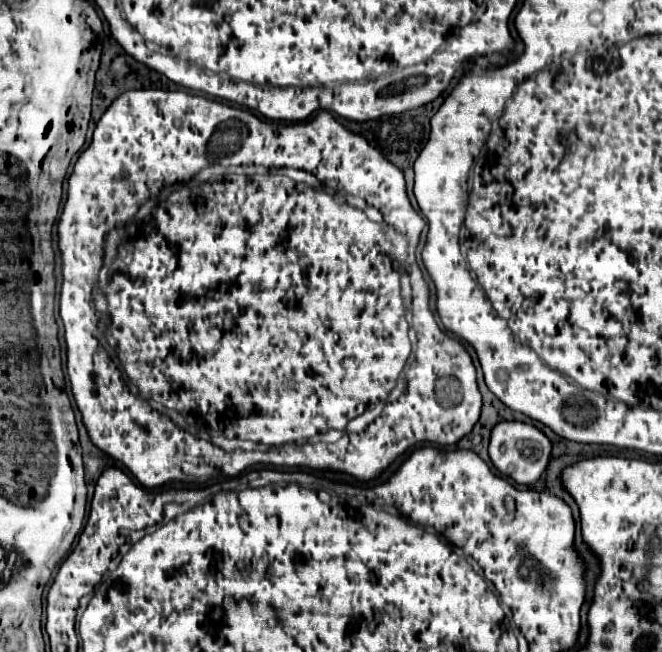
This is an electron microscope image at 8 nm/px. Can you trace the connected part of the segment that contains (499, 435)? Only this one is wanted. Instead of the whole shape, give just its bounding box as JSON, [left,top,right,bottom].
[488,421,551,485]

